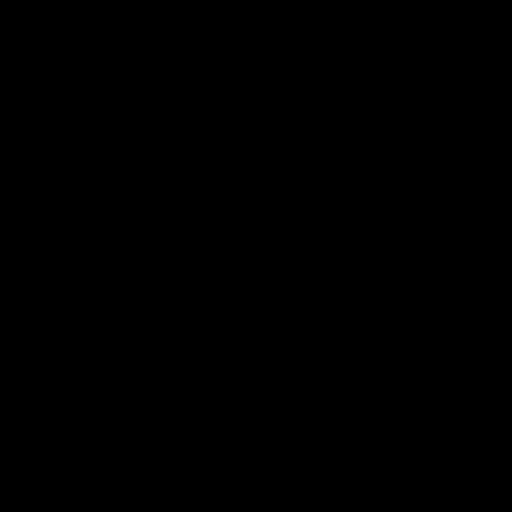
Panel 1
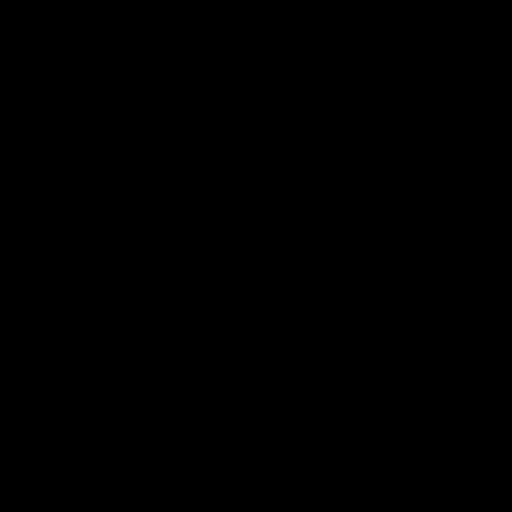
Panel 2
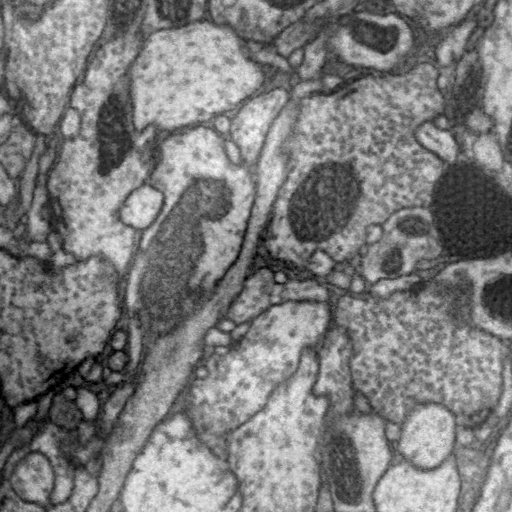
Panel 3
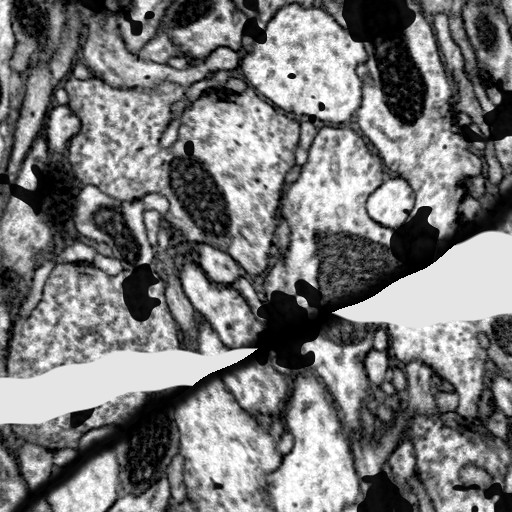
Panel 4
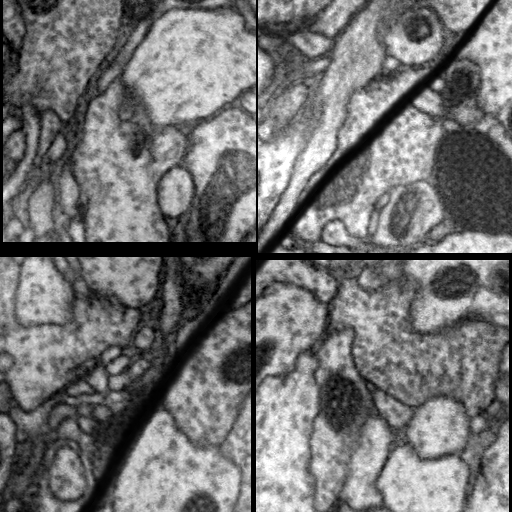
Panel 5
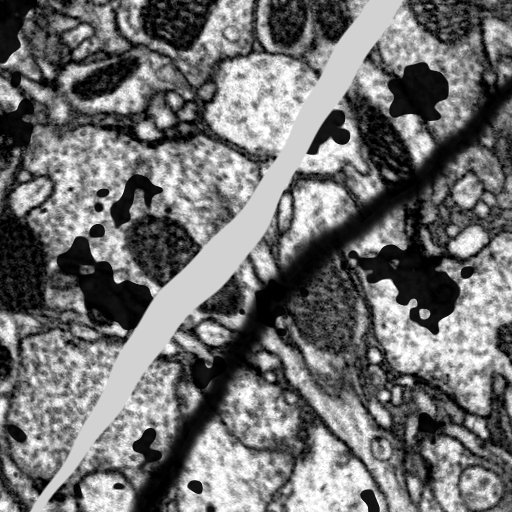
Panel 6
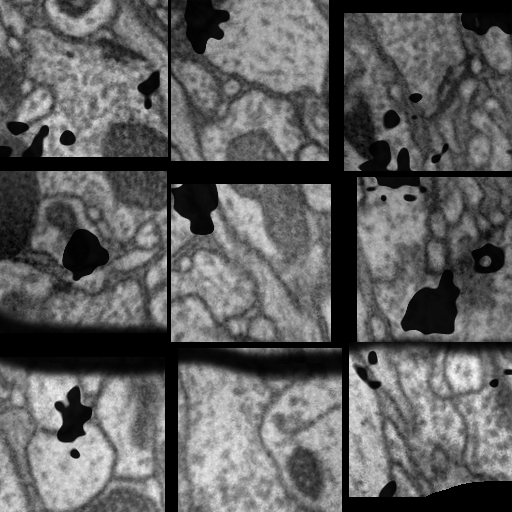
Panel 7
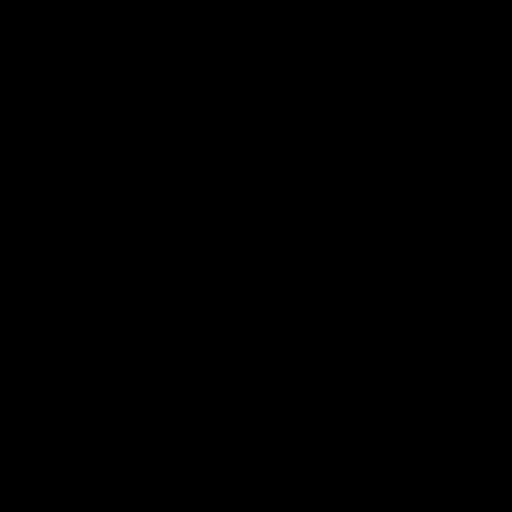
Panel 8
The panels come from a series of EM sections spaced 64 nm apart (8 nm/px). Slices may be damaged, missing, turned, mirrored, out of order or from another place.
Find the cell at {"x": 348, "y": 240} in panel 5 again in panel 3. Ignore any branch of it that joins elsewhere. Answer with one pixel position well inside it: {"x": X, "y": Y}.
{"x": 319, "y": 264}

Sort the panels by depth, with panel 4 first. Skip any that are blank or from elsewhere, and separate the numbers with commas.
4, 6, 3, 7, 5

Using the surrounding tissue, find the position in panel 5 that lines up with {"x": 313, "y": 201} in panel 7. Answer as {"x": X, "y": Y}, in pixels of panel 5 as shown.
{"x": 182, "y": 204}

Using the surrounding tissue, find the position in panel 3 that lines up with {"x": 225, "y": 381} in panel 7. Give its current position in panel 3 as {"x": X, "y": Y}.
{"x": 272, "y": 448}

